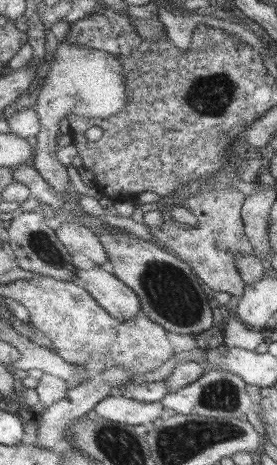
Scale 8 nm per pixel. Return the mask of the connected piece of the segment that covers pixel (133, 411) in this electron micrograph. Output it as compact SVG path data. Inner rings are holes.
M114 393L103 399L94 410L99 416L110 421L125 423L125 425L140 425L166 416L163 409L166 407L163 407L160 402L144 403L123 396L121 393Z

